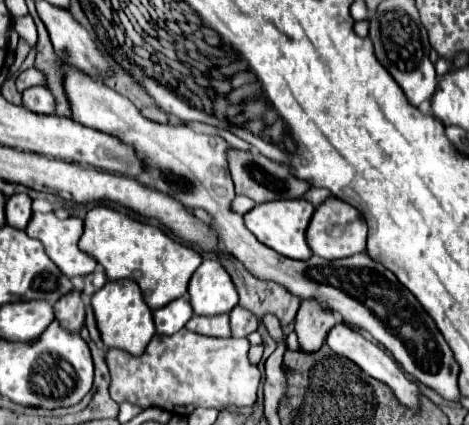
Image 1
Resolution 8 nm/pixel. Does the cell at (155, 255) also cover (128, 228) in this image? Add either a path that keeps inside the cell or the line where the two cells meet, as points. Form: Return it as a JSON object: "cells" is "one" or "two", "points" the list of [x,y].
{"cells":"one","points":[[143,242]]}

